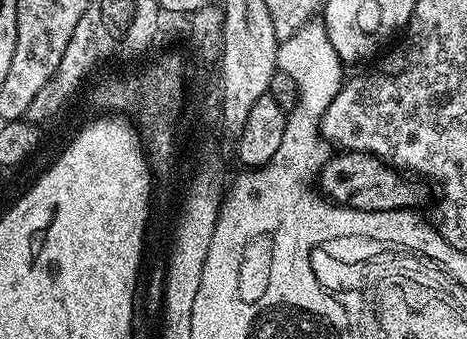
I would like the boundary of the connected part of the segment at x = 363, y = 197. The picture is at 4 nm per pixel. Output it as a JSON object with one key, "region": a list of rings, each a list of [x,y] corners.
{"region":[[[338,152],[327,157],[320,171],[321,193],[331,203],[340,206],[360,209],[364,212],[377,210],[405,210],[418,208],[422,202],[423,183],[414,180],[408,182],[399,171],[387,166],[381,159],[371,154],[357,152]]]}

